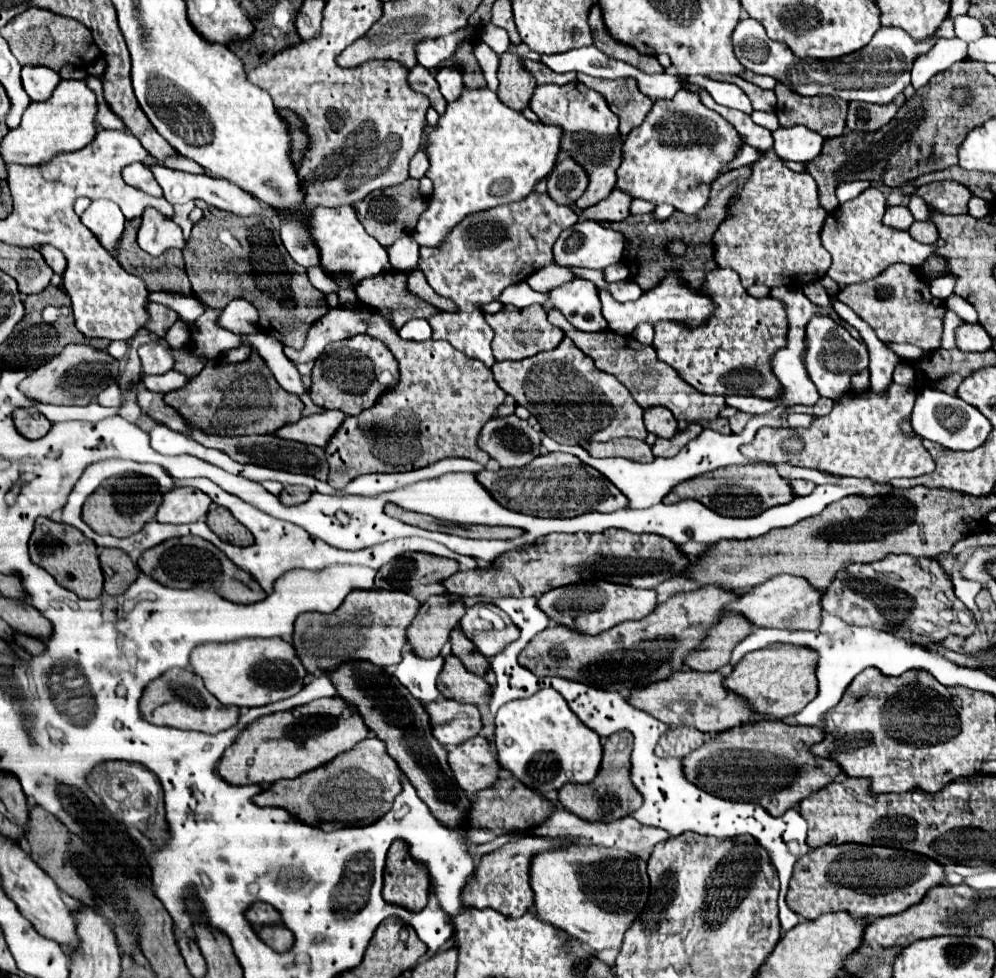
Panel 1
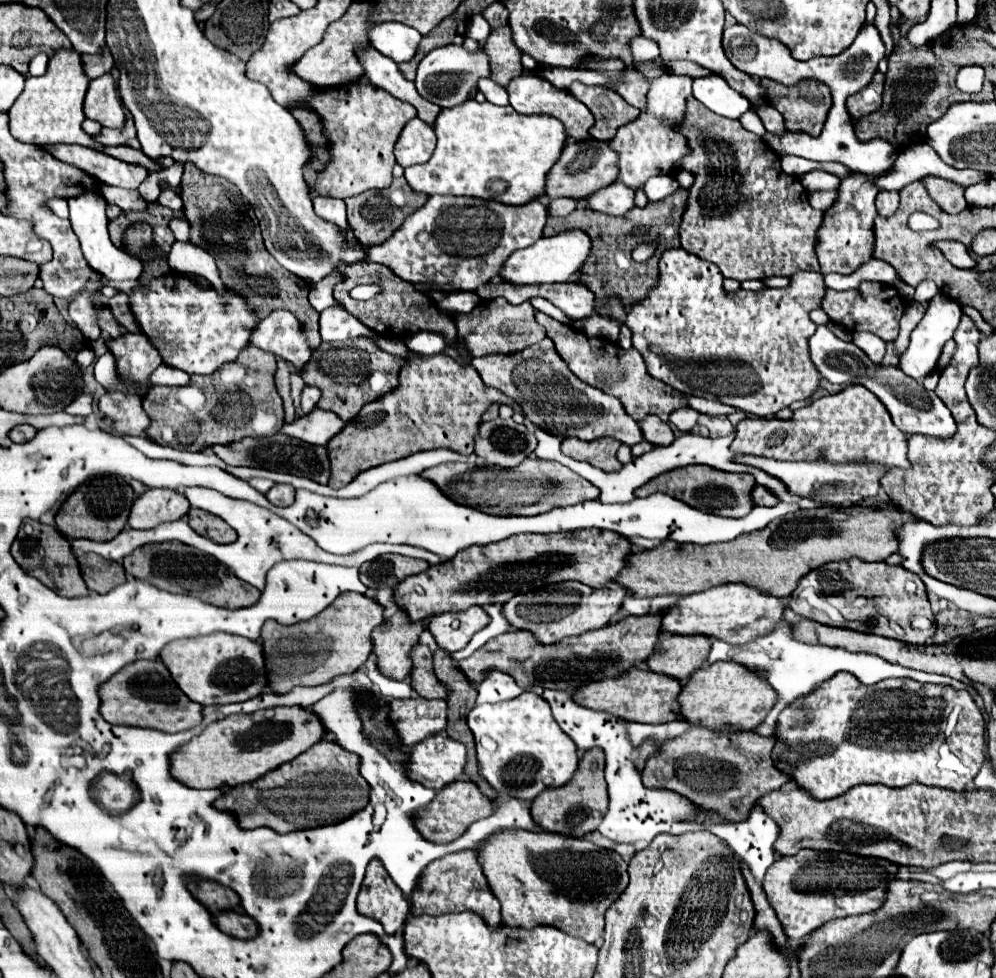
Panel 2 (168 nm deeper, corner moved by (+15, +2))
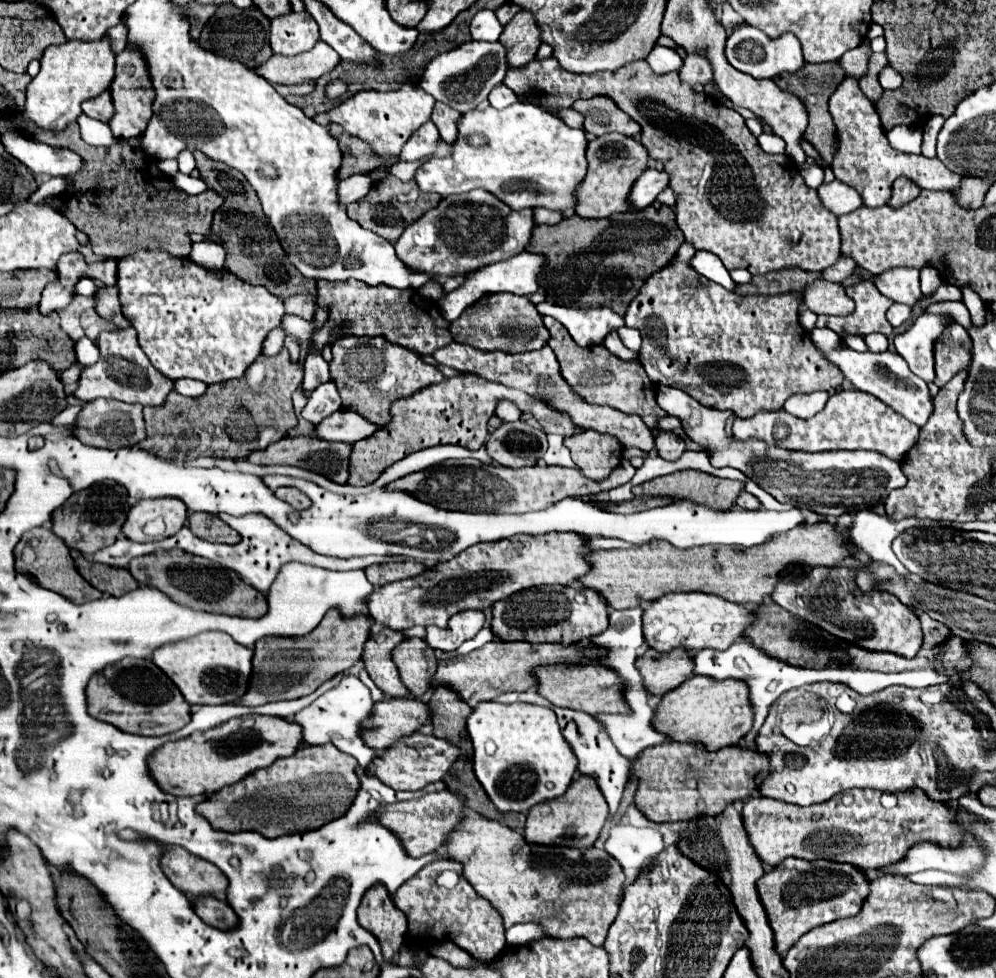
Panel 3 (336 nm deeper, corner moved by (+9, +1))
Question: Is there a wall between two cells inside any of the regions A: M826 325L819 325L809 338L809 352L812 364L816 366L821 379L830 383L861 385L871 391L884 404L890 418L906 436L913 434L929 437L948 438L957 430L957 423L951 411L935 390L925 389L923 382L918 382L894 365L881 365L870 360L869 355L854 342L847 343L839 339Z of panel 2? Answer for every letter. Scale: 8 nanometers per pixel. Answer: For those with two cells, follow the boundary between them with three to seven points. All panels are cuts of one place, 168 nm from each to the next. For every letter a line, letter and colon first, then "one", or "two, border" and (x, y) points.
A: one

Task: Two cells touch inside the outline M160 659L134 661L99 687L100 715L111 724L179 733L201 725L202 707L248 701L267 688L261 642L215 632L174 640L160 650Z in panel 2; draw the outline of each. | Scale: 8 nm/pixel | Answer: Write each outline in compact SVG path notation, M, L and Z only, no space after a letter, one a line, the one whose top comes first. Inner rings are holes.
M224 632L209 633L168 643L160 650L160 659L170 670L172 680L182 693L201 706L248 701L268 691L267 670L260 641Z
M158 659L154 661L134 661L120 672L109 677L104 684L99 687L100 696L100 715L104 720L111 724L150 728L164 733L179 733L192 727L201 725L203 713L199 703L191 701L188 696L182 693L178 685L172 680L170 670Z

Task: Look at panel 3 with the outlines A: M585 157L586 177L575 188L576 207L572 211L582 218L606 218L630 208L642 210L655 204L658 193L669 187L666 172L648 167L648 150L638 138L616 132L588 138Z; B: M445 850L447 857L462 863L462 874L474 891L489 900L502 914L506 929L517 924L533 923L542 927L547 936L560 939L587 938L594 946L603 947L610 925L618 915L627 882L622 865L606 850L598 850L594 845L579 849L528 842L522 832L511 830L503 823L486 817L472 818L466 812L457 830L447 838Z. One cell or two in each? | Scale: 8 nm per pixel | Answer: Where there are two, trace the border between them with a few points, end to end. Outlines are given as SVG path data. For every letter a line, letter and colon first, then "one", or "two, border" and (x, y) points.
A: two, border (647, 166), (633, 181), (627, 193), (627, 204), (630, 207)
B: one

